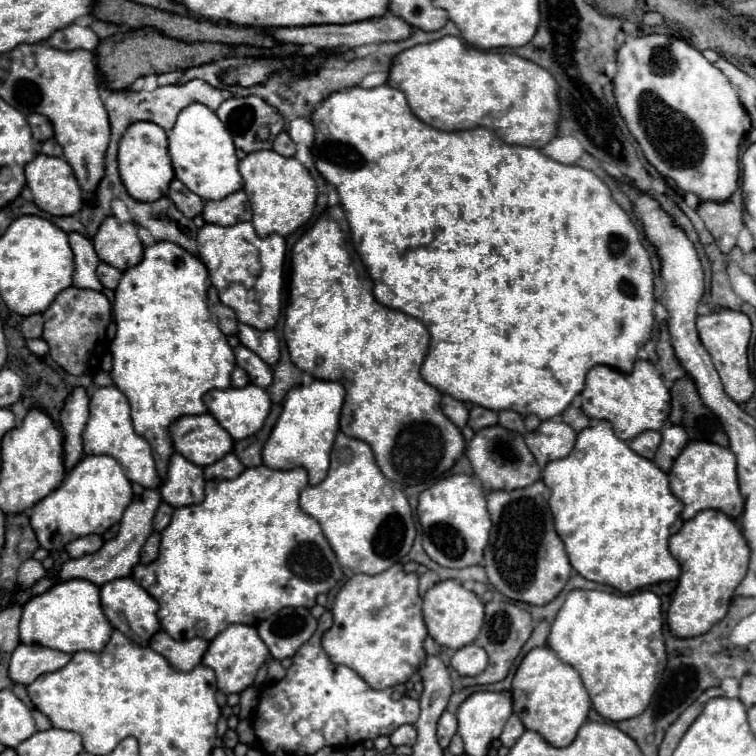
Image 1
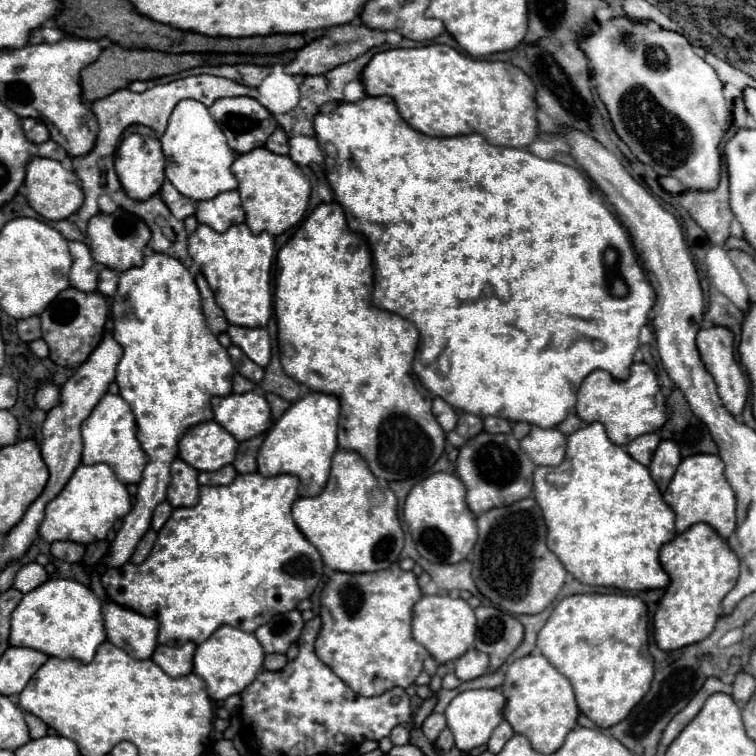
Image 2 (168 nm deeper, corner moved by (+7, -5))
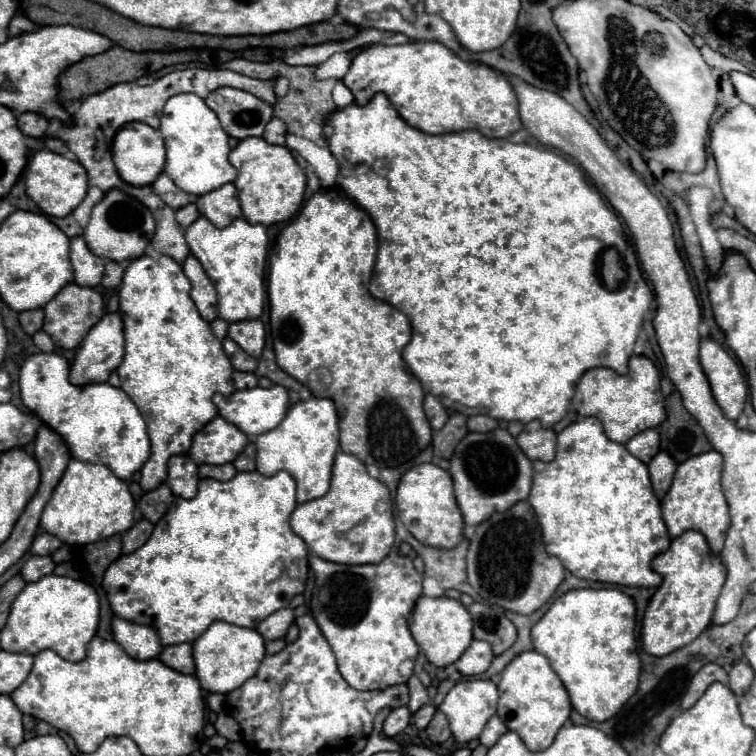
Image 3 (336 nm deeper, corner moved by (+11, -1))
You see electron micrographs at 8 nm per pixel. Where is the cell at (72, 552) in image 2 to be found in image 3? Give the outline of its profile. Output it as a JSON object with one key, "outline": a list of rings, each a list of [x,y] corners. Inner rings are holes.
{"outline":[[[40,533],[40,535],[36,535],[36,539],[30,545],[30,553],[32,555],[52,555],[60,545],[62,545],[62,541],[56,539],[54,535]]]}

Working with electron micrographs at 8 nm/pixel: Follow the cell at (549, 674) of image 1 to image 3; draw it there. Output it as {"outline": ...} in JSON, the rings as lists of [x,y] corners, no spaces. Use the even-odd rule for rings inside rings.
{"outline":[[[524,651],[514,657],[500,673],[498,717],[506,727],[520,735],[530,751],[544,751],[552,745],[558,729],[568,721],[572,705],[560,677],[552,671],[548,659],[538,651]]]}

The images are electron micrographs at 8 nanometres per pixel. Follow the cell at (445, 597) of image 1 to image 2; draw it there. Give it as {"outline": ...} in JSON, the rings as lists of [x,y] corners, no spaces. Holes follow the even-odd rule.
{"outline":[[[422,595],[422,599],[414,605],[414,617],[412,617],[412,637],[428,649],[428,653],[440,661],[454,661],[460,655],[464,655],[476,635],[476,615],[474,609],[460,597],[450,595]]]}

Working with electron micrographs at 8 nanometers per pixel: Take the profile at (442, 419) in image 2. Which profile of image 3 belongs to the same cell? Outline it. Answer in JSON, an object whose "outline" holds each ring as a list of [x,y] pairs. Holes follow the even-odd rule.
{"outline":[[[426,395],[424,397],[424,413],[426,413],[428,423],[430,423],[432,429],[440,429],[448,421],[448,413],[446,413],[444,405],[434,395]]]}

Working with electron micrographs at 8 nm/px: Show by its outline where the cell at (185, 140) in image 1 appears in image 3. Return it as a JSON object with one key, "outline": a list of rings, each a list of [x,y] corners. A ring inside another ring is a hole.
{"outline":[[[180,93],[168,99],[160,118],[160,133],[166,143],[164,173],[186,193],[206,195],[236,179],[236,169],[228,161],[230,137],[222,129],[216,113],[194,93]]]}

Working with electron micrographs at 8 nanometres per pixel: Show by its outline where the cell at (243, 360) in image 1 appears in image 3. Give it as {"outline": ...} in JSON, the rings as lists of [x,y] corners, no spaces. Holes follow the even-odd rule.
{"outline":[[[224,339],[222,345],[224,345],[224,351],[230,357],[234,369],[238,369],[238,371],[254,371],[256,369],[256,359],[250,357],[246,351],[240,351],[240,347],[236,347],[236,343],[232,343],[232,339]]]}

